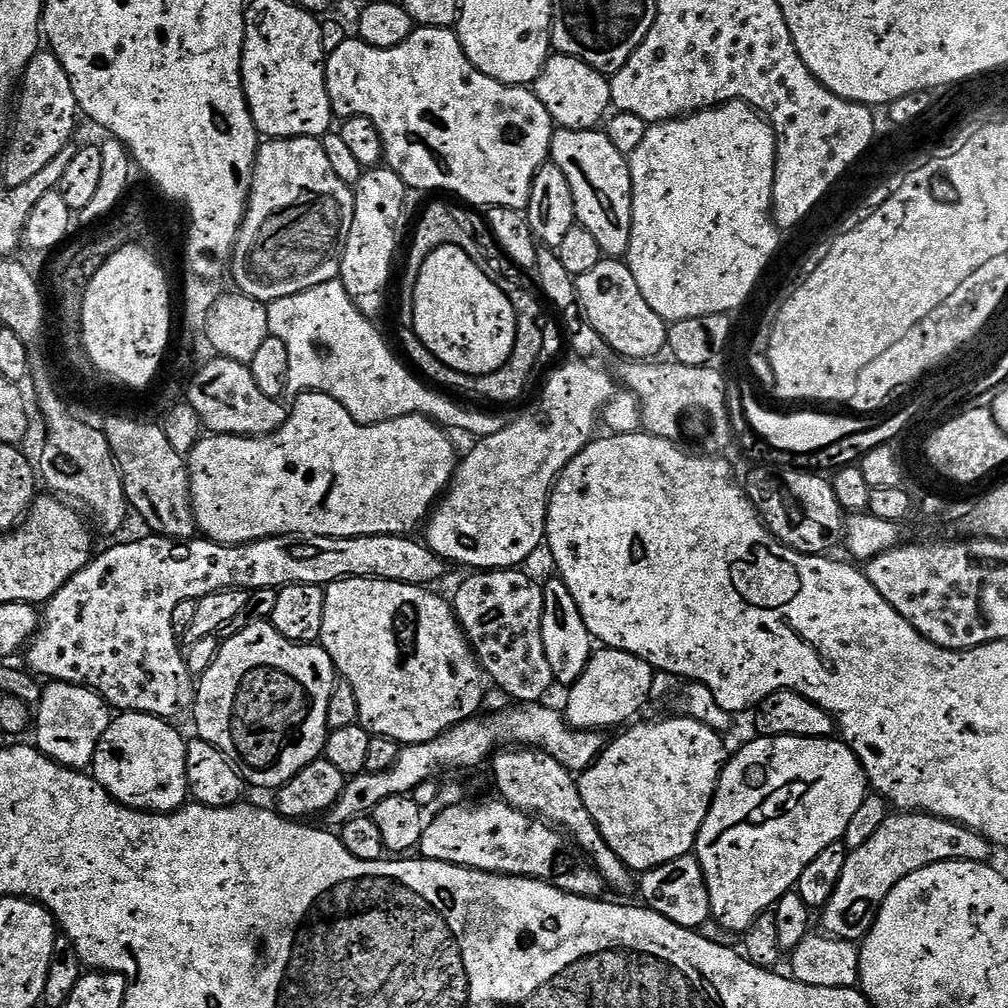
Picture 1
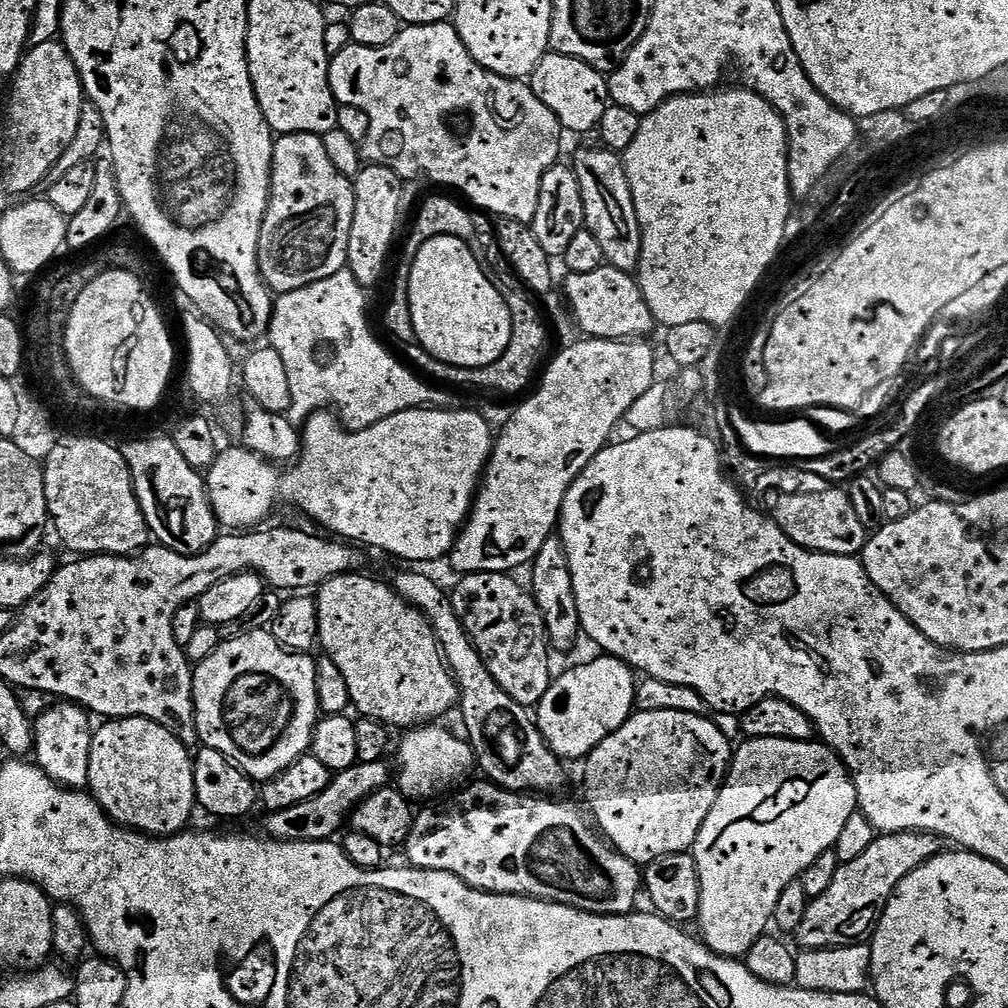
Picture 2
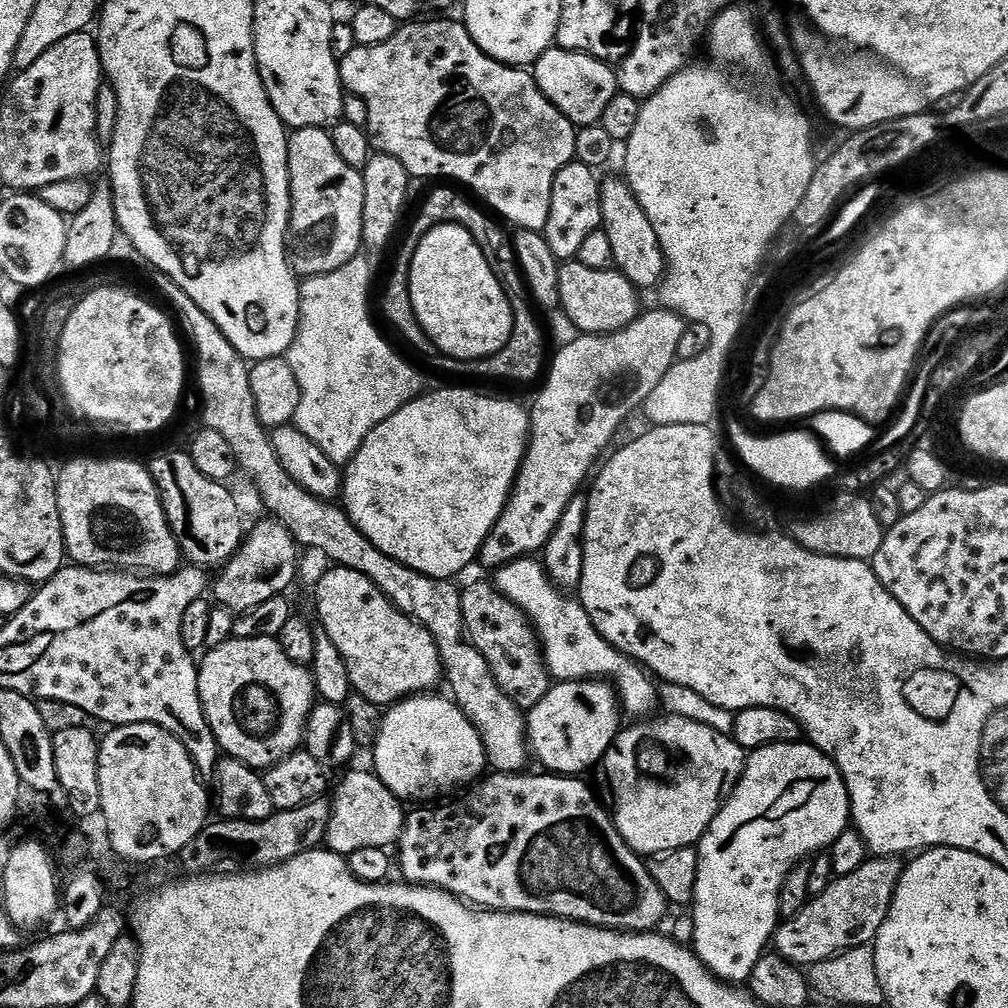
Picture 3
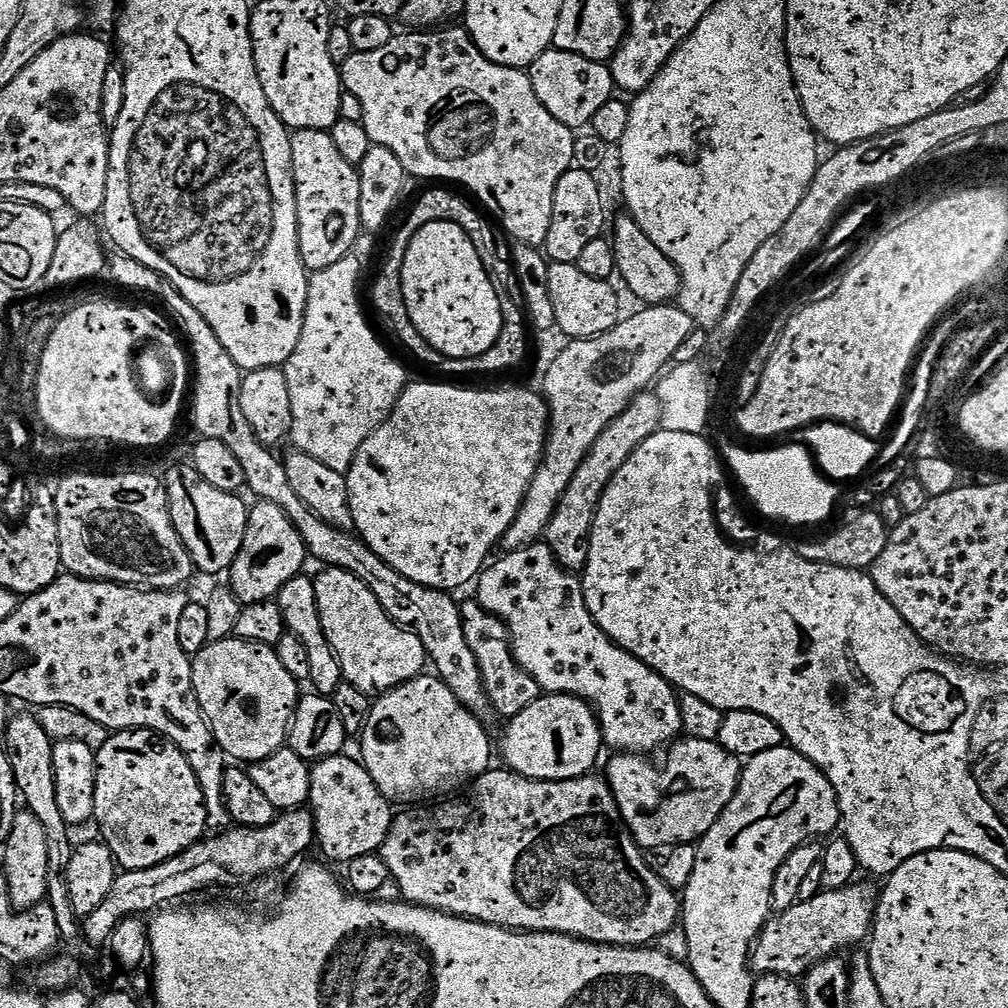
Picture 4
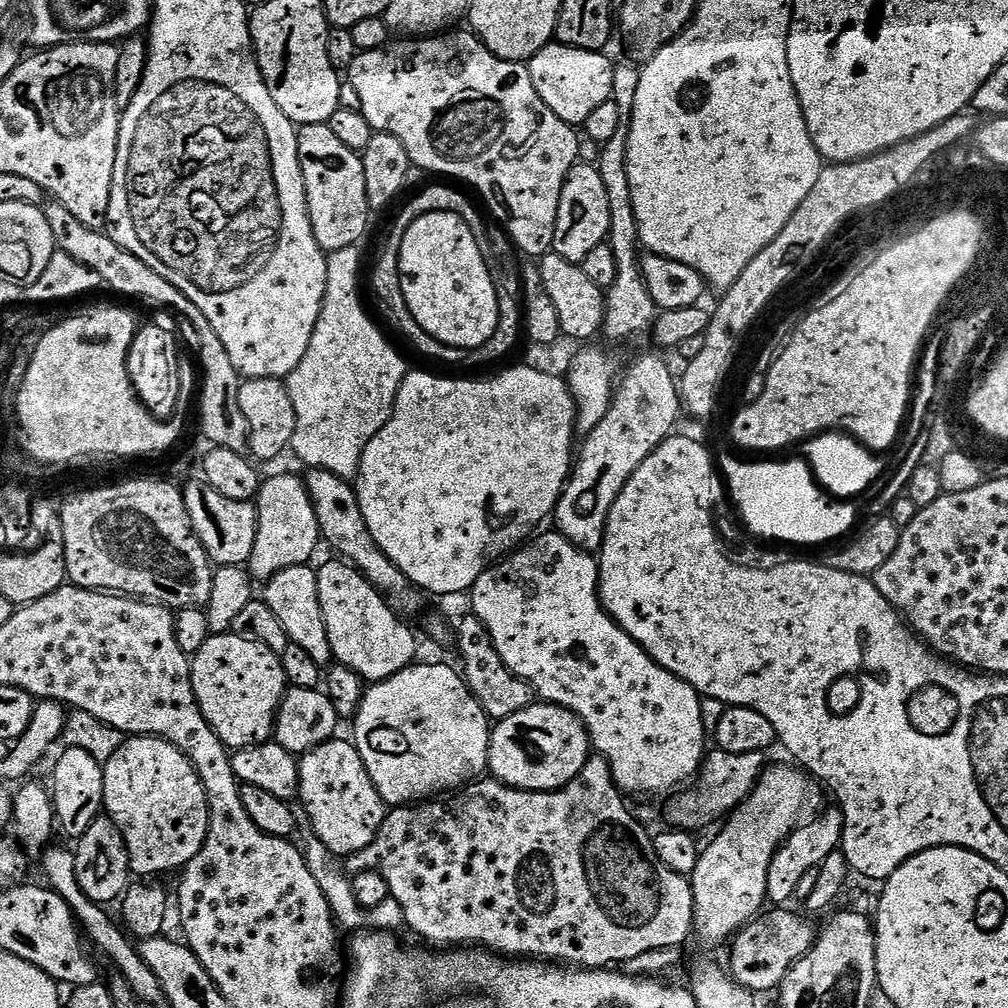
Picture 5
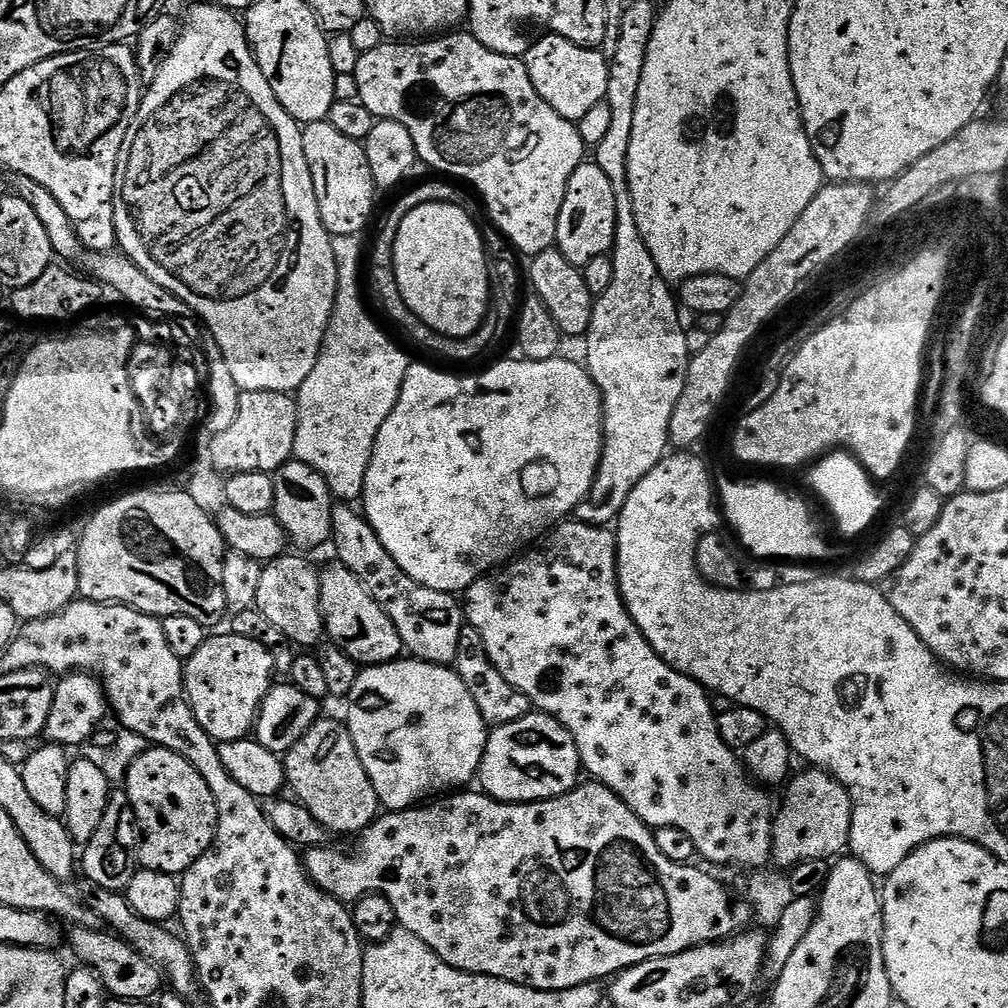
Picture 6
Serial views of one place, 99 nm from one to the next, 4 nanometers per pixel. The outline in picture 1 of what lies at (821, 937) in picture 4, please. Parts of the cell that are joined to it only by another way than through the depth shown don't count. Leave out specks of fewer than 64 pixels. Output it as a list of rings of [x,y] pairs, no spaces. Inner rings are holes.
[[[900,810],[890,814],[882,826],[874,830],[870,842],[849,851],[846,866],[842,866],[842,878],[838,878],[834,894],[822,909],[823,931],[837,940],[863,941],[876,921],[881,902],[890,890],[894,890],[894,886],[898,886],[898,882],[902,882],[902,878],[938,862],[969,860],[983,864],[992,851],[993,845],[986,837],[952,820],[938,818],[928,812]]]

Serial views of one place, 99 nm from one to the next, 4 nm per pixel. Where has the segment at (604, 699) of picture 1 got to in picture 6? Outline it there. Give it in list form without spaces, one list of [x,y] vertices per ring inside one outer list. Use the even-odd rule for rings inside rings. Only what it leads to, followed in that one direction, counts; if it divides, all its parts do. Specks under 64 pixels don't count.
[[[533,710],[518,718],[518,722],[489,731],[478,784],[487,795],[503,804],[532,804],[535,800],[564,796],[576,787],[581,776],[582,765],[574,738],[553,716]]]

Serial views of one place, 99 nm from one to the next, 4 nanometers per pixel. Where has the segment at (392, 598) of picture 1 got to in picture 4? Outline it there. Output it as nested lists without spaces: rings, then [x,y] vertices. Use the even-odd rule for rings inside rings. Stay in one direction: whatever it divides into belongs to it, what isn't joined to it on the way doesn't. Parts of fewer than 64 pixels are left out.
[[[325,567],[323,571],[321,576],[315,577],[318,614],[322,618],[322,630],[342,666],[345,681],[367,696],[375,697],[421,675],[430,657],[418,634],[390,619],[386,610],[382,610],[382,602],[374,598],[370,586],[354,574],[341,568]]]

